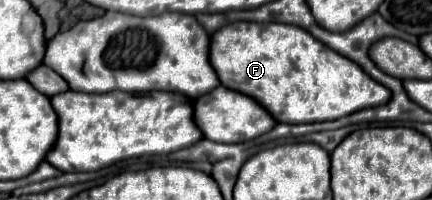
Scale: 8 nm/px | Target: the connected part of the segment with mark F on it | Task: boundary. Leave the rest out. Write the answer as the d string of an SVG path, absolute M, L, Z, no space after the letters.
M233 22L211 36L211 66L225 88L255 98L277 122L337 120L355 110L383 106L391 92L363 74L355 62L335 54L317 38L287 24Z

